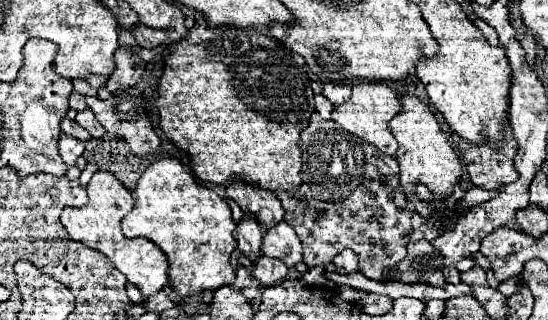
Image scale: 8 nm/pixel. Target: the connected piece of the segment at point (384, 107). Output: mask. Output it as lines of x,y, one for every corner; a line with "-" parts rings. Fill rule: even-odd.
361,82
361,84
353,84
353,94
347,102
339,104
333,108
331,112
331,118
347,132
359,136
359,138
365,138
367,142
375,144
381,152
389,154
389,156
395,156
397,152
397,140
393,138
393,134
389,132
389,120
401,112
401,104
399,104
399,98
397,94
383,86
383,84
377,84
377,82

